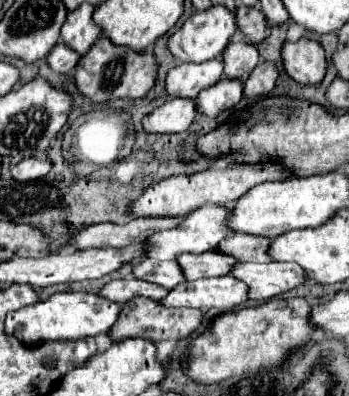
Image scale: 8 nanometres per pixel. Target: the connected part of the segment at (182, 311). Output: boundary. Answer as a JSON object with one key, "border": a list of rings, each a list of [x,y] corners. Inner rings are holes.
{"border":[[[134,298],[126,304],[122,304],[122,314],[118,316],[118,322],[110,328],[108,336],[112,342],[120,342],[126,338],[144,338],[150,342],[160,340],[182,340],[188,338],[202,322],[202,310],[196,308],[166,308],[150,298]]]}

